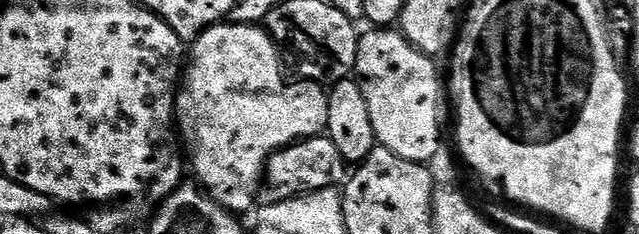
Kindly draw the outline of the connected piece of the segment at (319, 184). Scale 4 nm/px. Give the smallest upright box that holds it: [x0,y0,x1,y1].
[261,137,349,204]

